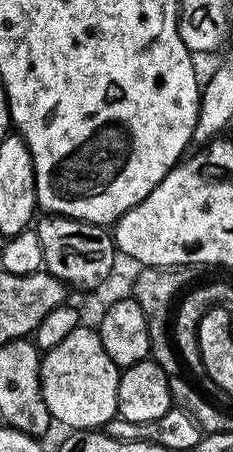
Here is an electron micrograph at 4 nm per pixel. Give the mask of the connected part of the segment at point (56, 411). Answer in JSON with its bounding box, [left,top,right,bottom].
[42,327,120,430]

